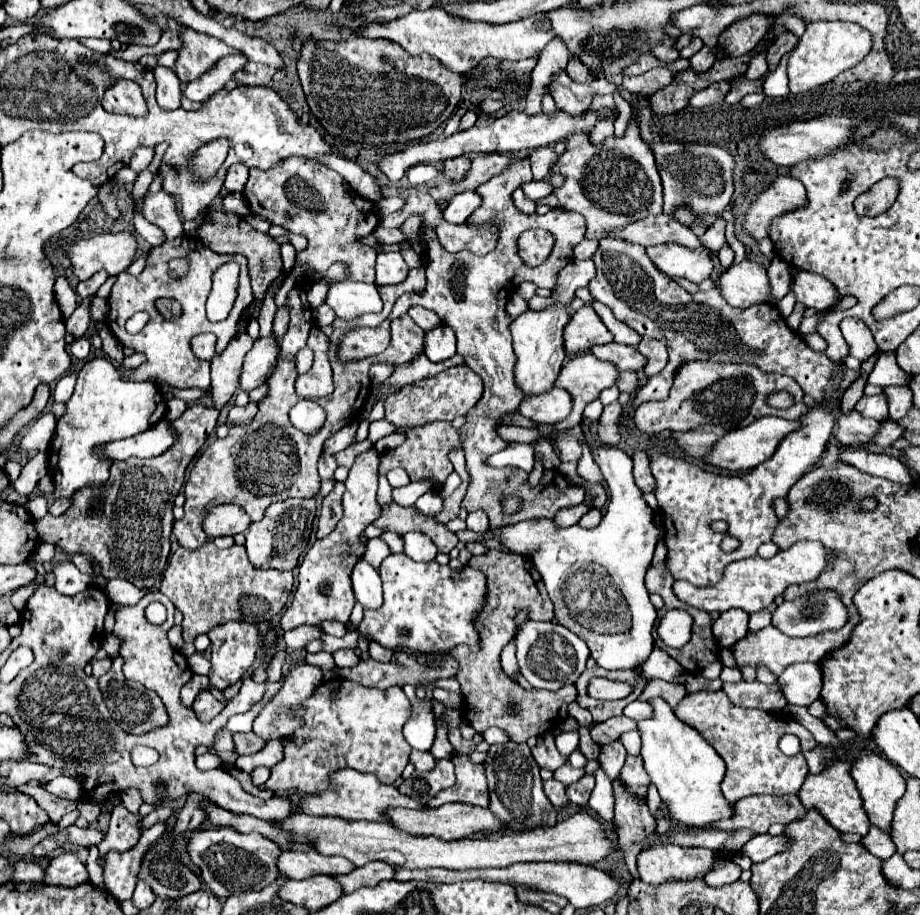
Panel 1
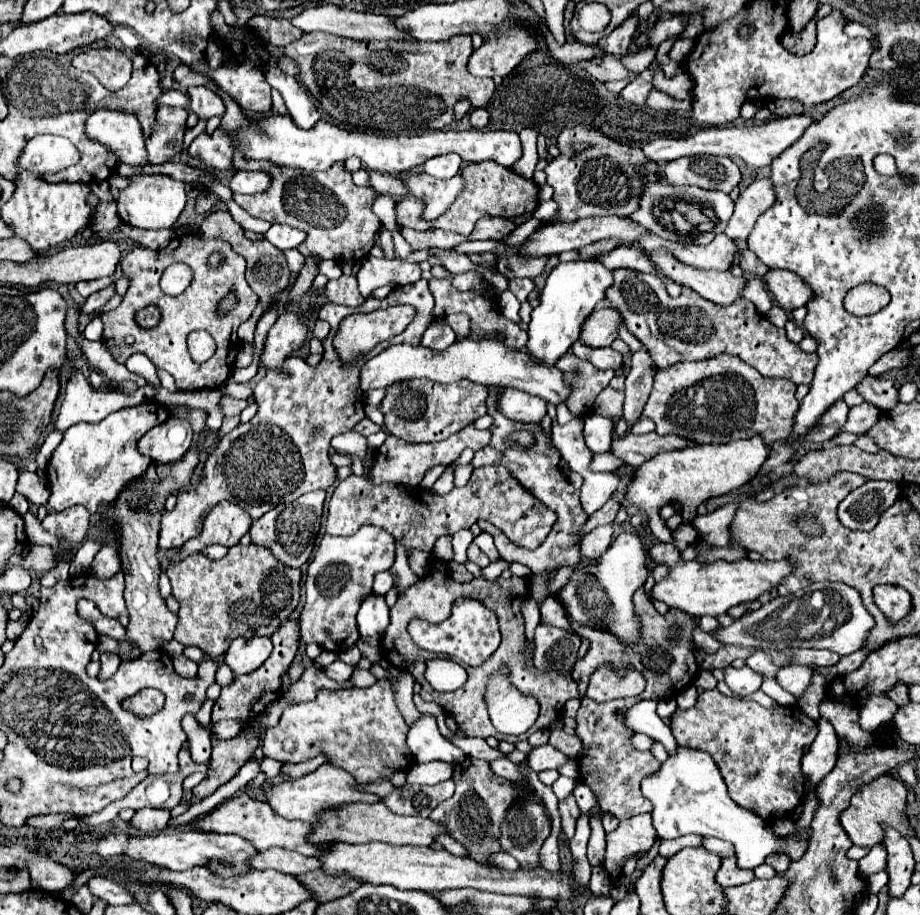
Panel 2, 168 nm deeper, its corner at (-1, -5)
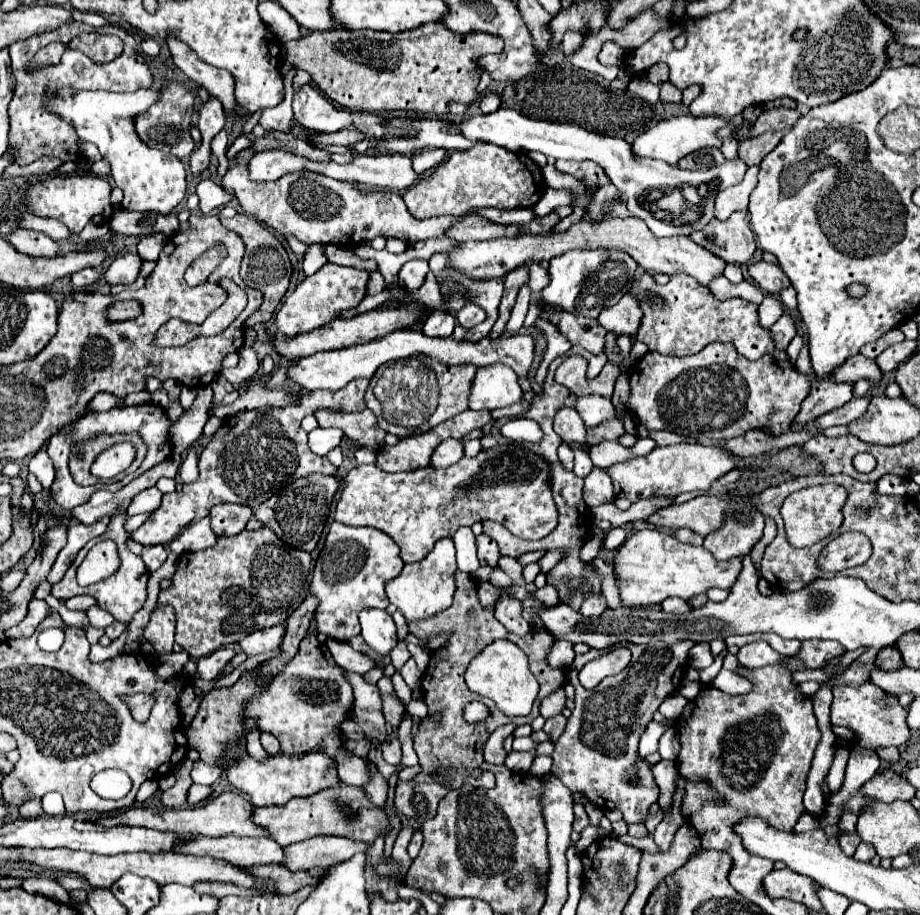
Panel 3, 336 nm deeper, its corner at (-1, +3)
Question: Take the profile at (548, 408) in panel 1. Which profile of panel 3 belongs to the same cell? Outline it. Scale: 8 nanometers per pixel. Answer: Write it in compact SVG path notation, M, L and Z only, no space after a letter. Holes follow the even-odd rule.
M492 364L488 368L478 368L470 390L468 408L472 410L494 410L506 408L522 402L522 388L518 376L512 368L502 364Z

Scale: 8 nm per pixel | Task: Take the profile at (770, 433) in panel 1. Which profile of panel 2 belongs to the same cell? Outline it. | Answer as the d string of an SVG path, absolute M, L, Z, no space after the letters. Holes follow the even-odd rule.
M734 440L730 444L706 444L706 446L688 446L682 450L662 452L660 456L654 456L646 464L638 466L634 472L634 478L630 486L626 488L626 500L636 506L640 512L648 516L648 526L659 542L672 543L672 532L666 526L665 520L660 518L660 508L666 504L682 504L682 516L684 522L692 522L696 508L708 500L710 496L722 496L728 494L742 484L750 482L760 466L766 462L766 456L770 454L770 448L762 444L762 440Z

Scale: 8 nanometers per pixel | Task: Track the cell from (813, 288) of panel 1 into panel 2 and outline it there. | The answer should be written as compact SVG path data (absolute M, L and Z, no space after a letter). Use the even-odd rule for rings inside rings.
M770 270L766 272L764 282L768 292L786 312L800 308L806 300L810 300L810 288L806 288L806 284L802 284L802 280L788 270Z

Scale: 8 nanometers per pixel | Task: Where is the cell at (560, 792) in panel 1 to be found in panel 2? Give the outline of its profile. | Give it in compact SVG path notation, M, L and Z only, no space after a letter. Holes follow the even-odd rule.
M568 796L564 802L560 802L560 818L562 818L562 830L566 838L570 840L576 830L576 820L580 816L580 808L576 806L574 796Z

